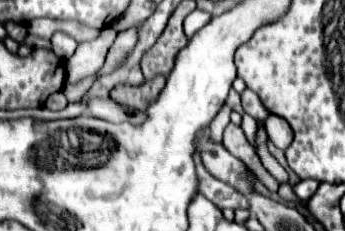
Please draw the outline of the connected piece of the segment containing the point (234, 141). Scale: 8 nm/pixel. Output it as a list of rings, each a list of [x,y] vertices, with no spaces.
[[[236,124],[227,126],[223,133],[222,143],[228,148],[228,152],[232,152],[236,158],[244,160],[244,164],[256,174],[256,178],[258,178],[270,192],[276,192],[276,190],[278,190],[280,184],[278,184],[278,182],[270,176],[270,172],[262,166],[256,150],[248,144],[248,140],[240,126],[236,126]]]

